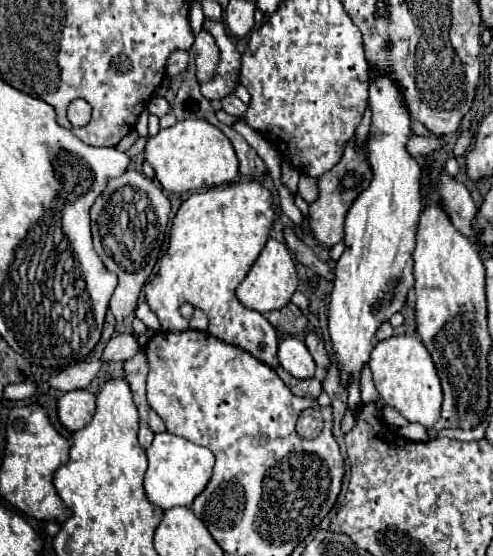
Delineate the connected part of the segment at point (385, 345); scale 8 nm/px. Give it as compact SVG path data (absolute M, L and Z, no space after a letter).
M391 336L379 342L371 352L369 366L373 372L375 388L387 406L395 408L409 422L417 422L425 428L435 426L441 414L443 392L433 360L417 336Z

